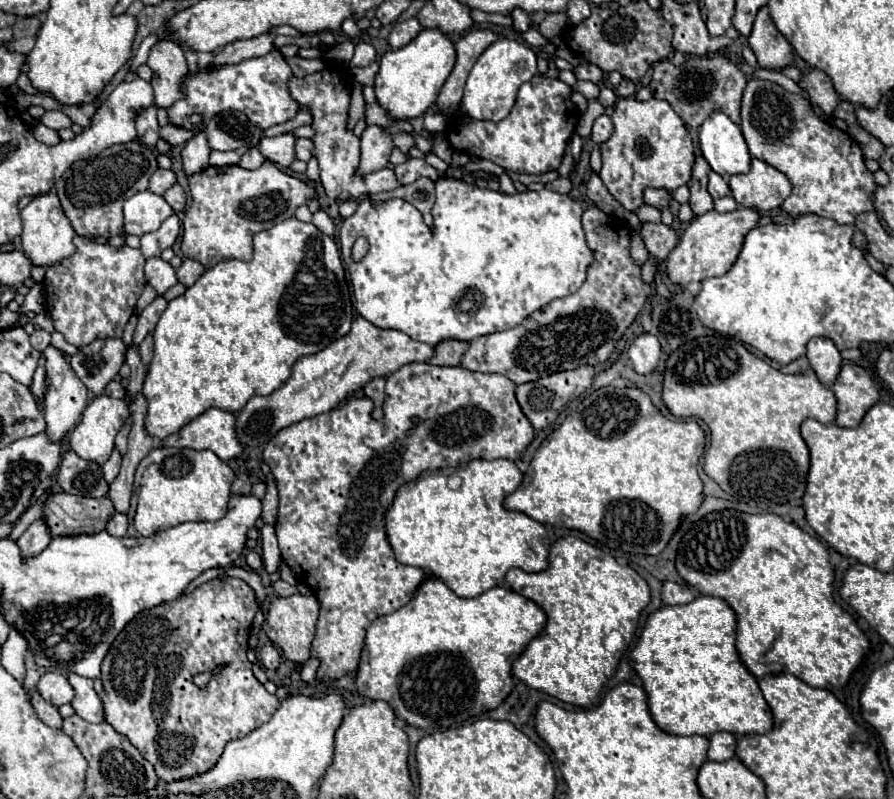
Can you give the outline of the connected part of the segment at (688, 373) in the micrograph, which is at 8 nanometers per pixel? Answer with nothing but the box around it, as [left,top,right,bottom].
[663,336,837,506]

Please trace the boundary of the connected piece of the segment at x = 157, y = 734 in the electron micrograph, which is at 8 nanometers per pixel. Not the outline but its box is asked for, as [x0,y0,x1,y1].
[101,578,281,782]

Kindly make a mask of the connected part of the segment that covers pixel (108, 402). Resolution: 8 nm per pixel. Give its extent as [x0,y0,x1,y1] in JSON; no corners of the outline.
[69,396,129,466]

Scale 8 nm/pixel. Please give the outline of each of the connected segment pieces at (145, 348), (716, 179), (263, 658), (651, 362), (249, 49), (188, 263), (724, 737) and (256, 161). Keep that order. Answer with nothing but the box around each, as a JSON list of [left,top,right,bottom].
[[139,334,153,374],[709,172,729,198],[257,646,281,670],[629,334,661,374],[213,34,273,66],[177,258,205,286],[707,732,737,762],[239,148,265,170]]

